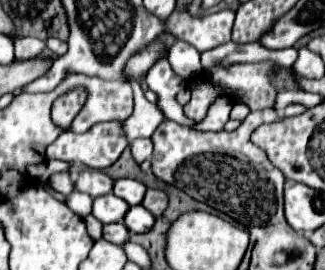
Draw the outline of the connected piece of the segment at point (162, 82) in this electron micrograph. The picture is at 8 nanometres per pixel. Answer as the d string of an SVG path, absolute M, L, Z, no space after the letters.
M160 57L160 61L156 61L156 65L152 65L152 69L146 75L146 83L158 95L158 99L160 99L158 107L164 111L166 119L172 119L172 121L188 125L188 127L196 125L192 119L188 119L180 111L180 105L174 99L176 93L186 87L186 81L172 71L172 67L170 67L170 63L166 59Z

